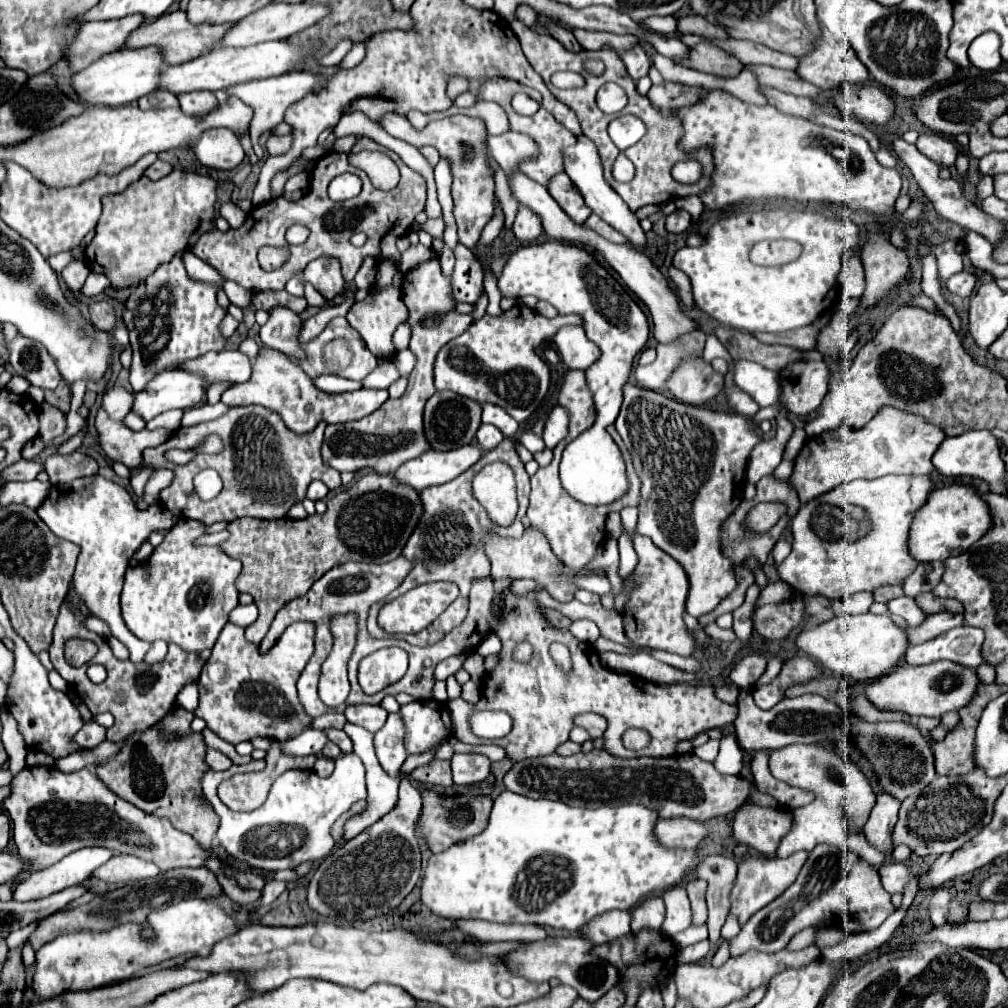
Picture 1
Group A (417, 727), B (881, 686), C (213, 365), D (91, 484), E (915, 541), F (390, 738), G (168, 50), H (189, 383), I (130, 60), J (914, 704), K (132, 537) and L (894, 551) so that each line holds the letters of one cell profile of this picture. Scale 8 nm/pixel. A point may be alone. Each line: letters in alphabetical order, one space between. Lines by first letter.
A
B J
C
D K
E
F
G
H
I
L

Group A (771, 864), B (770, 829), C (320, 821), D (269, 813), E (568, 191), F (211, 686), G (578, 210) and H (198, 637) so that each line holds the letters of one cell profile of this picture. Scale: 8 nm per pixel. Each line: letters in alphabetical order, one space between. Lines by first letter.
A
B
C D
E G
F
H

